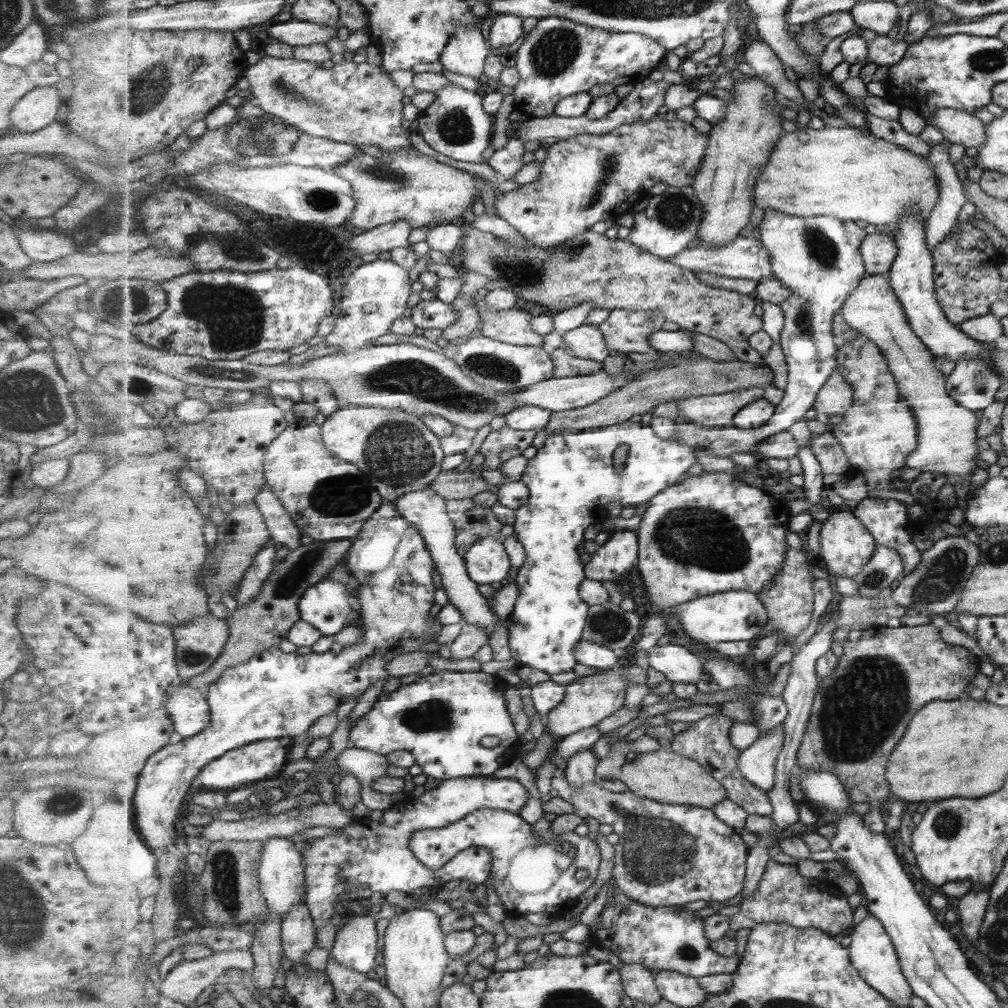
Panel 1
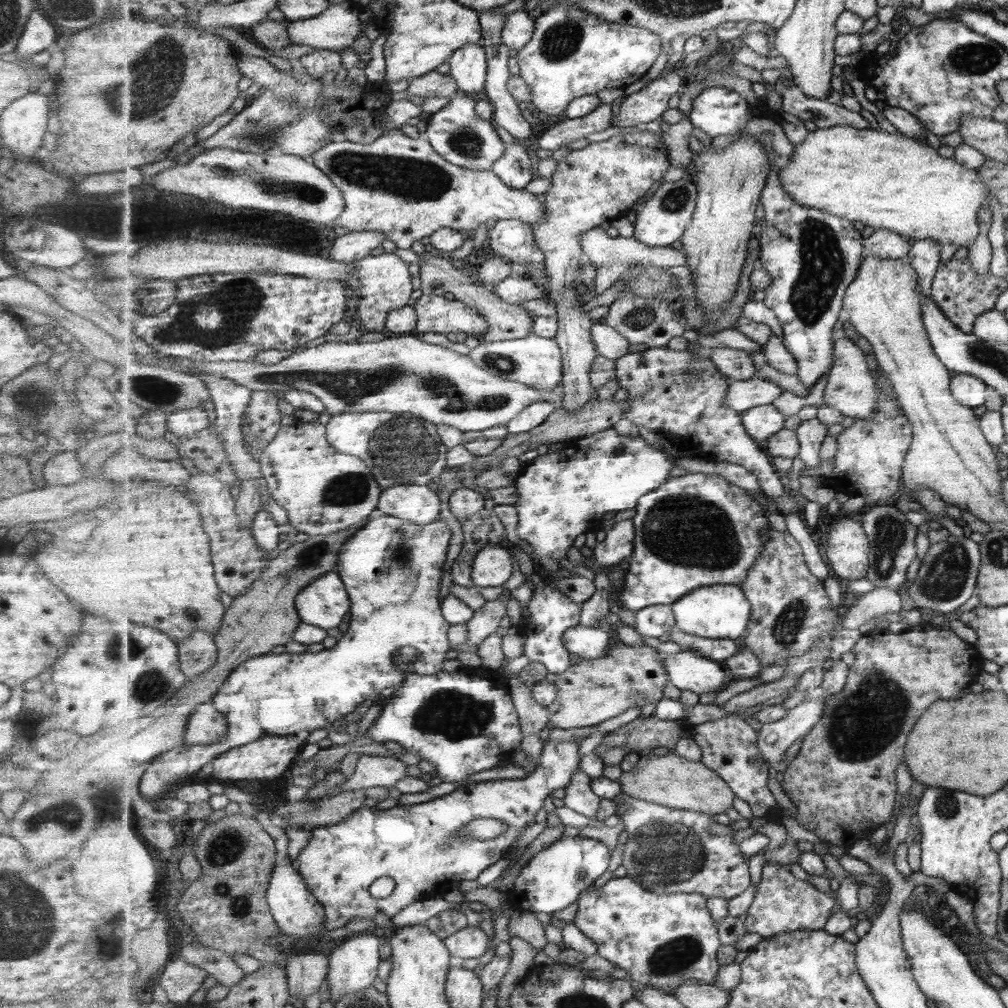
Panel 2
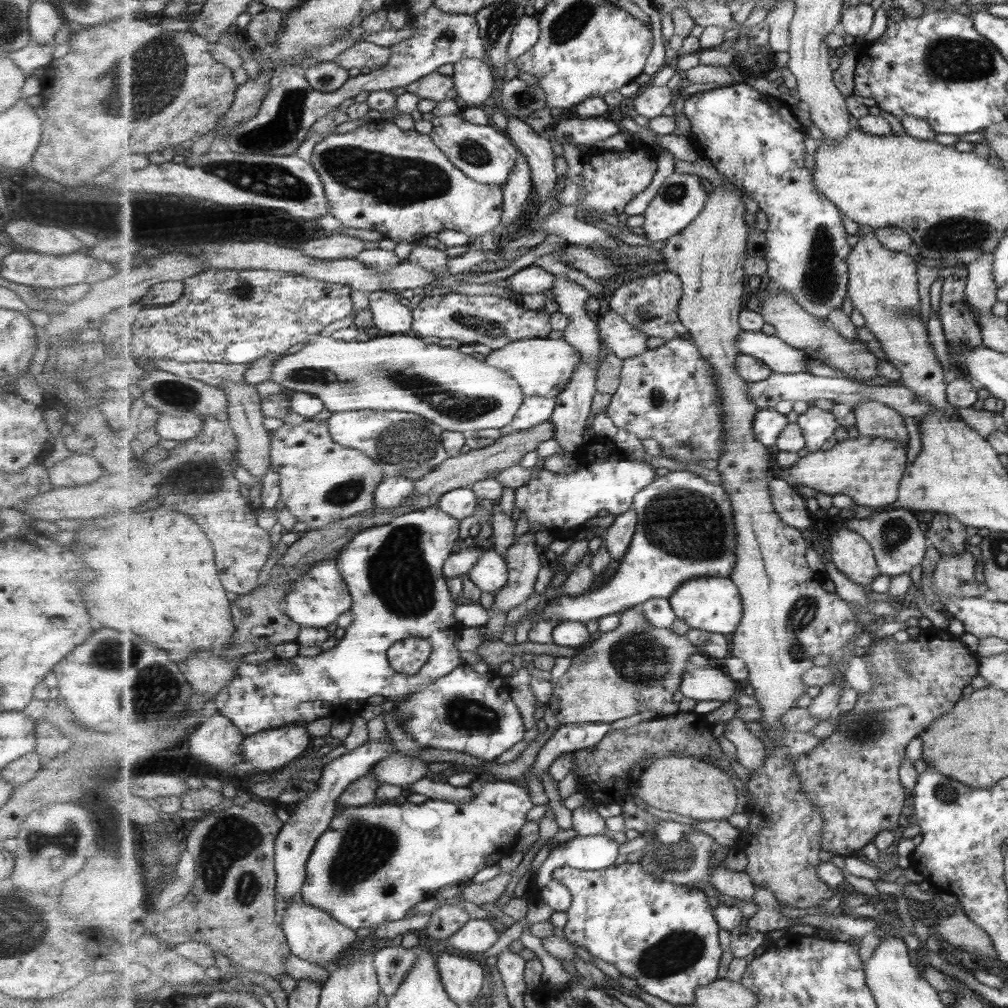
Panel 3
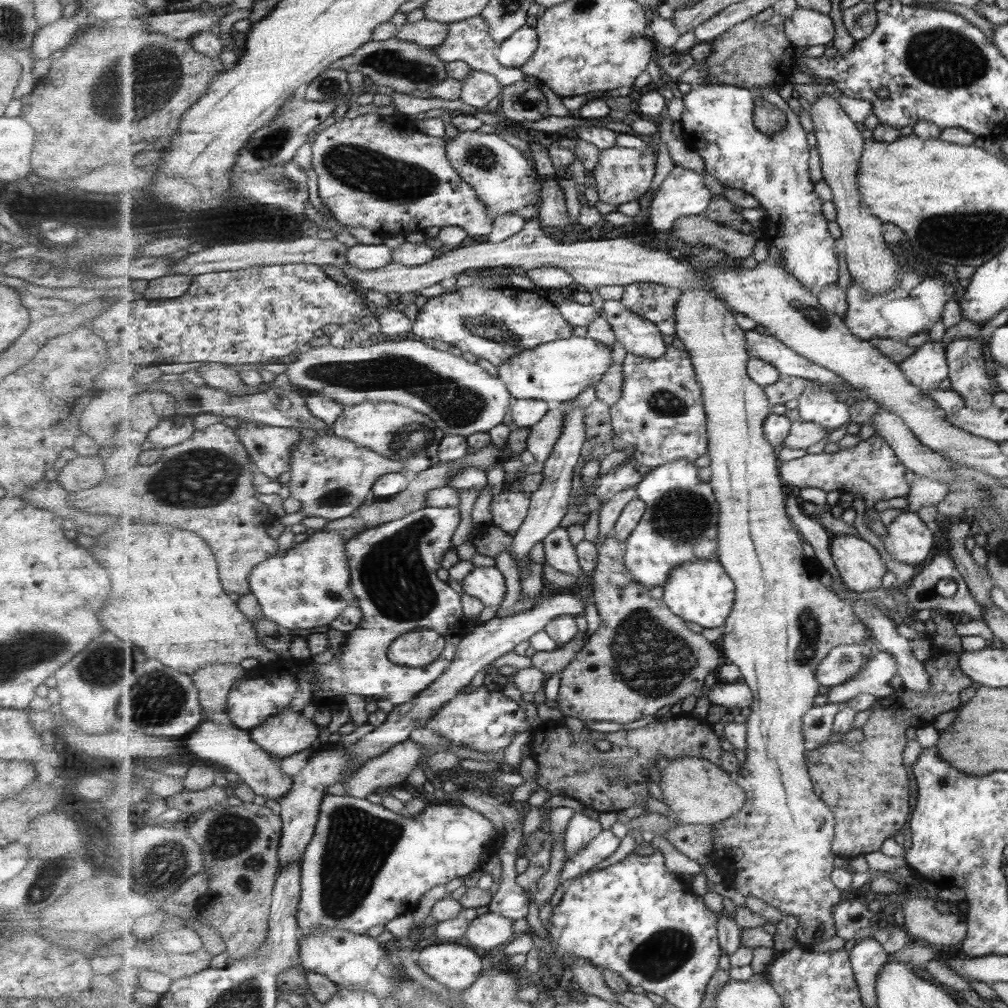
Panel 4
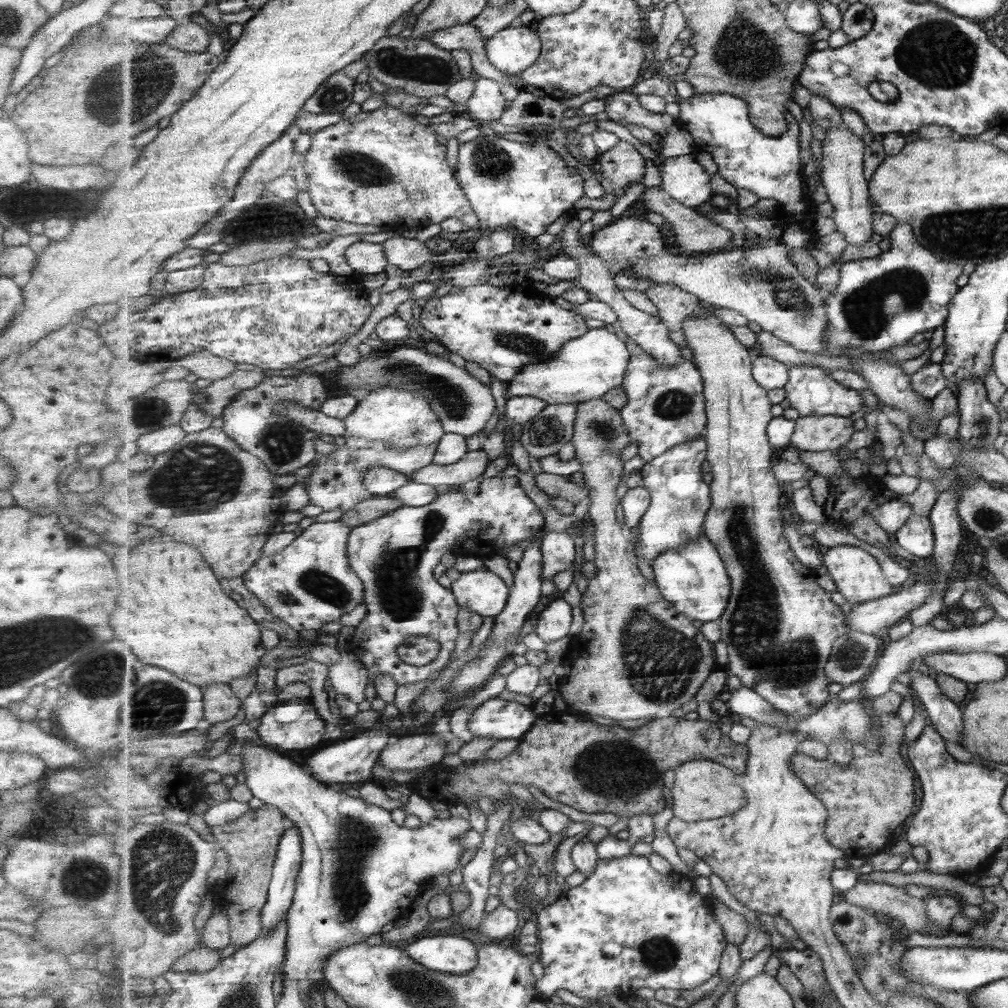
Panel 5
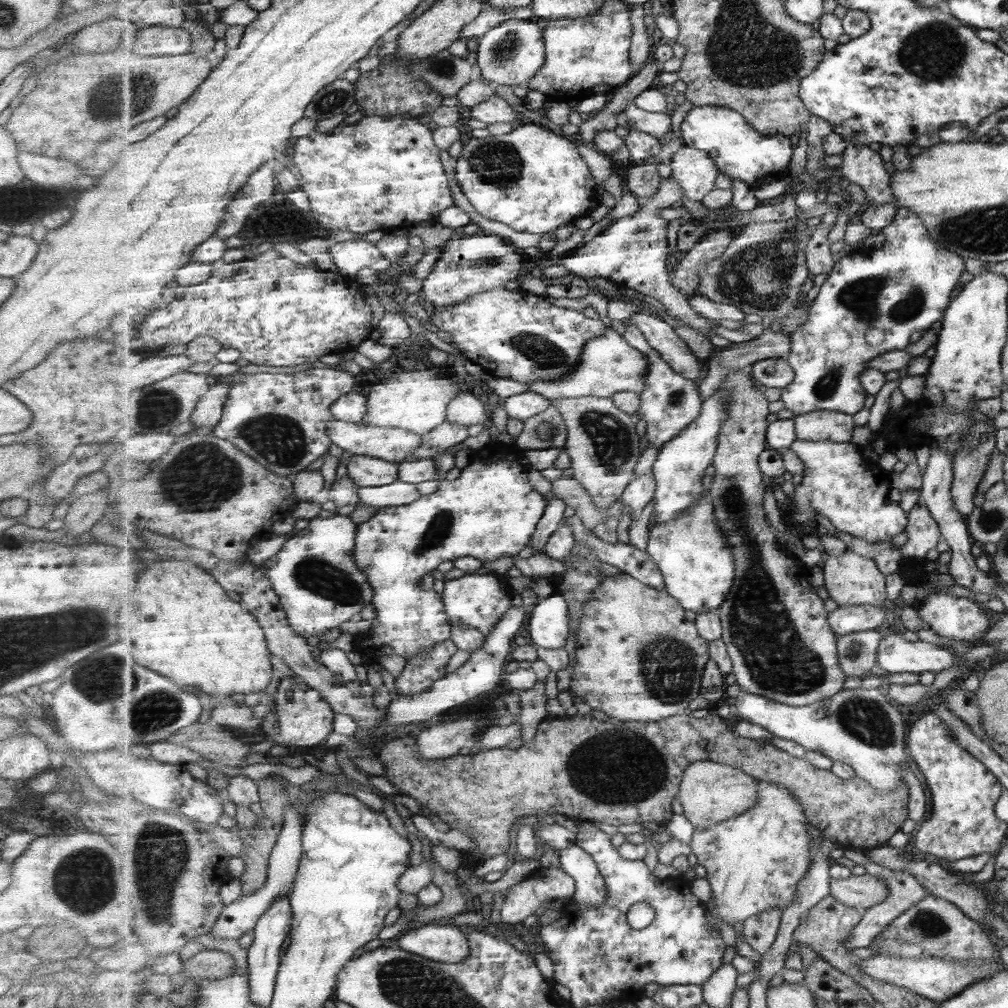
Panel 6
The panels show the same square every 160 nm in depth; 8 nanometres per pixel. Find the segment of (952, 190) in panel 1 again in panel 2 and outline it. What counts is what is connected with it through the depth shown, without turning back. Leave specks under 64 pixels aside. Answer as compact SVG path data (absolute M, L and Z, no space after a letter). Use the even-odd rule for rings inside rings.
M930 238L916 239L908 259L920 278L920 292L932 296L932 284L941 262L941 245Z

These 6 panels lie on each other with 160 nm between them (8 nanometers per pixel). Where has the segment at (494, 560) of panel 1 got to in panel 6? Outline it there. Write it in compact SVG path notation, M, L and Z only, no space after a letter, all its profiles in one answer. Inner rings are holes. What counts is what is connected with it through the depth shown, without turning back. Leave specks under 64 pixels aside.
M452 574L444 583L443 602L449 614L451 626L478 628L486 637L498 625L505 613L513 606L513 590L502 576L484 574Z

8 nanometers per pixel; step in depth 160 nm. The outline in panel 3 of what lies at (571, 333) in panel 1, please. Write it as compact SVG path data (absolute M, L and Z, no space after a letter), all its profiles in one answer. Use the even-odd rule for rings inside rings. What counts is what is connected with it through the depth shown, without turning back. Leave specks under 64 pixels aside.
M606 307L601 313L599 327L601 338L605 340L607 349L619 358L633 358L645 354L649 350L647 340L649 340L650 336L646 332L636 329L631 323L628 323L625 317L622 317L616 310Z

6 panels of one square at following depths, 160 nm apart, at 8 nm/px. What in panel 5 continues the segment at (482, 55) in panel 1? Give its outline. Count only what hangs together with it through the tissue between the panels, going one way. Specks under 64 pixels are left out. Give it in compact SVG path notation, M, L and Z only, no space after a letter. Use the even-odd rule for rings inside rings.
M479 76L476 89L467 104L467 114L485 125L490 121L499 121L506 113L509 102L501 94L499 82Z

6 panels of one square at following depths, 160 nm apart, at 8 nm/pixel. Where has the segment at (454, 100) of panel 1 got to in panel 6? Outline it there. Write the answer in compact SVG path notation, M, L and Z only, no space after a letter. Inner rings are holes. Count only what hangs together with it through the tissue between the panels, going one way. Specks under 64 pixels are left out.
M524 121L506 135L484 138L468 137L456 160L455 178L476 212L497 220L517 232L543 234L560 226L588 220L590 212L600 206L595 177L590 166L577 150L577 144L555 134L539 123Z

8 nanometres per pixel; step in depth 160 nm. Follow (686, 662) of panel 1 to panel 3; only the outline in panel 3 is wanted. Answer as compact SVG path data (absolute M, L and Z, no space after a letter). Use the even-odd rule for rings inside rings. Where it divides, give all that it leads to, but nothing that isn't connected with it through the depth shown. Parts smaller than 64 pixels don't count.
M687 665L683 675L681 692L687 698L699 700L719 700L722 704L736 700L743 684L719 669L718 665Z

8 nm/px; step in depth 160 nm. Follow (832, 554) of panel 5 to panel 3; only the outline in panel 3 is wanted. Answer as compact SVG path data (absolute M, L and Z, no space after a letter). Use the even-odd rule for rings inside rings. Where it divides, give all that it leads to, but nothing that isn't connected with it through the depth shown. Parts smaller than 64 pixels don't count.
M842 527L832 534L829 551L837 568L861 586L870 587L882 574L871 544L855 530Z

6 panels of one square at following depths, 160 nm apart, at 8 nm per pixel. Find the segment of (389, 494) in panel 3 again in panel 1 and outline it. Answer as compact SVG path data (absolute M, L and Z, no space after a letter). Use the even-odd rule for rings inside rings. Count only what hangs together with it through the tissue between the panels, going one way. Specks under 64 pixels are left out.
M429 488L405 493L403 496L397 497L394 503L398 513L408 520L414 528L417 528L427 542L427 549L431 551L436 562L436 570L442 580L443 588L447 592L449 602L458 606L459 610L463 612L465 622L481 625L490 634L495 630L499 616L493 609L491 610L489 601L479 592L477 582L470 577L467 570L466 560L459 554L456 546L457 530L453 519L449 516L447 501L437 491Z

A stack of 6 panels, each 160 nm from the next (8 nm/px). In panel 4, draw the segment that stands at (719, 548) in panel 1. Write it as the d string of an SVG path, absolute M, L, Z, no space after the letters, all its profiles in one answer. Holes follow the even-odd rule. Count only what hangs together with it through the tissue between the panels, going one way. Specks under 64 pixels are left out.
M679 460L653 468L636 487L637 496L647 503L647 510L637 529L626 541L625 562L638 583L651 590L656 586L664 588L675 569L699 559L718 560L720 506L712 484L699 478L699 470L693 462ZM555 592L551 597L539 601L539 604L526 611L506 616L493 617L485 623L477 625L474 631L465 634L459 643L457 657L451 663L449 670L437 681L433 682L429 688L422 690L413 701L402 705L394 705L393 710L388 713L387 720L378 727L361 737L352 746L352 765L361 768L368 760L377 758L380 754L389 750L396 744L405 742L411 738L411 732L417 727L426 727L426 724L456 696L460 690L466 688L468 684L479 674L491 666L497 658L513 652L521 642L529 640L534 634L546 630L547 624L554 618L562 614L583 614L583 598L577 598L571 594Z

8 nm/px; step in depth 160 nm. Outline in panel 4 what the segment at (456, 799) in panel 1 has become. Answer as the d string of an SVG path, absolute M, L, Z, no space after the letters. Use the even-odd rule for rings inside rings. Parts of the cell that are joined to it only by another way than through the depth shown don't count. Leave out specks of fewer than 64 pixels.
M326 793L320 809L320 817L314 837L302 856L303 886L298 920L300 930L302 928L305 933L311 933L311 931L316 930L316 928L340 928L341 930L350 930L355 934L367 935L367 932L369 932L373 926L379 926L381 924L386 925L399 916L415 912L419 900L421 900L423 894L427 894L431 888L441 885L445 886L445 884L449 884L451 880L455 880L456 878L464 879L471 876L475 870L481 870L481 856L485 853L495 854L498 850L496 840L493 838L492 834L499 830L493 824L493 821L483 816L479 811L473 810L463 804L456 806L451 806L446 802L435 802L431 805L426 804L421 814L415 817L409 817L405 812L399 815L398 813L388 810L381 804L371 802L368 798L357 798L347 794L338 796Z

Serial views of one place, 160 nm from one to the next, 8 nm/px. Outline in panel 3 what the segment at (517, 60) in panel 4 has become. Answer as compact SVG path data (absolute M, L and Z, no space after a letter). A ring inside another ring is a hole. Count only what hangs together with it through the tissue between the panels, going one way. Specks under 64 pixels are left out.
M537 14L523 15L510 40L509 60L516 61L523 54L534 49L540 39L541 29Z

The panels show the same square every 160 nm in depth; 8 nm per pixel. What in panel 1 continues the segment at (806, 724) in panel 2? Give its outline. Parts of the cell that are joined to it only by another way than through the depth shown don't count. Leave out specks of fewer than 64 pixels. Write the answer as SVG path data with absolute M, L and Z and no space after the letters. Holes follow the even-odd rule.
M779 725L760 736L739 757L739 768L743 776L769 792L776 785L776 770L786 737L785 725Z

